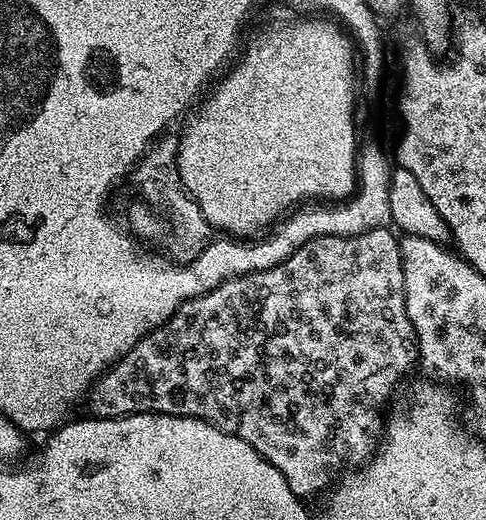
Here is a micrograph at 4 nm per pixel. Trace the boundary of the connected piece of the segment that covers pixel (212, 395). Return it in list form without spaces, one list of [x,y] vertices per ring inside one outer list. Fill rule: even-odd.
[[[388,225],[376,226],[353,236],[319,236],[315,240],[307,240],[307,244],[287,256],[287,260],[271,268],[229,278],[206,294],[188,298],[167,321],[156,326],[150,334],[143,335],[93,383],[87,395],[88,413],[94,418],[122,418],[128,414],[182,414],[188,418],[201,418],[231,436],[239,436],[239,440],[247,440],[259,456],[283,472],[291,492],[295,492],[301,500],[309,500],[312,494],[325,489],[328,491],[334,485],[337,469],[344,462],[361,464],[373,457],[383,434],[381,409],[392,396],[393,389],[400,384],[401,377],[412,366],[415,366],[415,339],[405,307],[401,244],[398,235]]]

